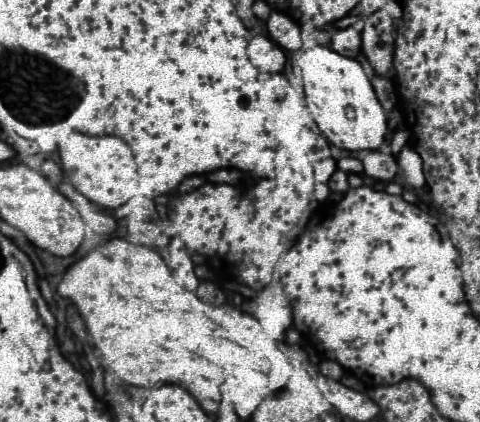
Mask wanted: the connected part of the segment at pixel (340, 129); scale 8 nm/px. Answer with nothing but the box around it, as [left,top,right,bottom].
[300,47,388,151]

